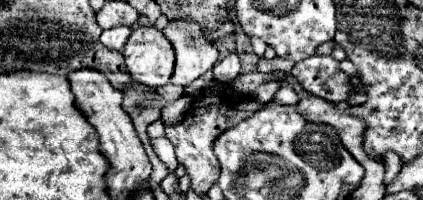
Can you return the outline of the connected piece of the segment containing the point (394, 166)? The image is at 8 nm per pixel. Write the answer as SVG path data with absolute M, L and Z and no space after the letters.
M390 152L390 158L386 158L384 162L386 162L386 178L384 178L384 180L388 182L388 180L392 180L392 176L396 176L396 172L400 172L400 164L402 164L402 160L400 160L398 154Z

